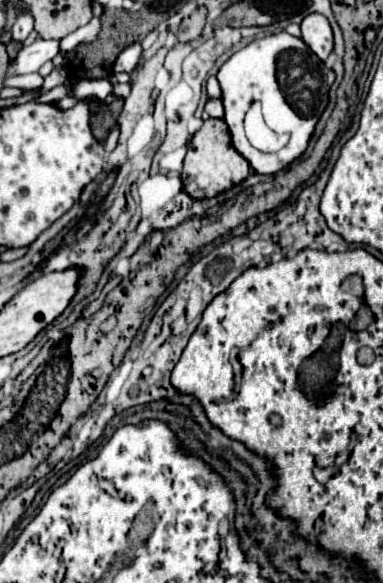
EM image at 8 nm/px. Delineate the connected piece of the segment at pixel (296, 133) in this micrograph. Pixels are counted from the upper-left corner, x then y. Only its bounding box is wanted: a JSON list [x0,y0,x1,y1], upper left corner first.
[217,31,335,173]

